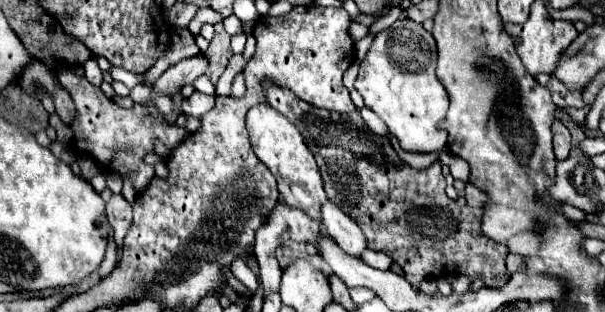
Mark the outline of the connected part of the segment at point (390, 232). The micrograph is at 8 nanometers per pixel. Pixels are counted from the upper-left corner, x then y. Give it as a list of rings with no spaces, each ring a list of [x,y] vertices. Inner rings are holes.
[[[263,81],[267,103],[289,117],[303,135],[305,145],[309,145],[319,165],[327,197],[355,219],[367,237],[369,249],[387,253],[401,265],[405,279],[415,289],[419,289],[425,279],[451,273],[467,275],[471,281],[479,279],[487,287],[503,287],[509,281],[505,267],[507,245],[483,235],[481,221],[485,209],[459,207],[445,195],[445,177],[441,175],[439,163],[415,171],[399,159],[387,137],[363,127],[349,127],[365,125],[359,113],[341,115],[337,111],[317,109],[299,101],[289,89],[277,87],[279,85],[271,85],[271,81]]]

